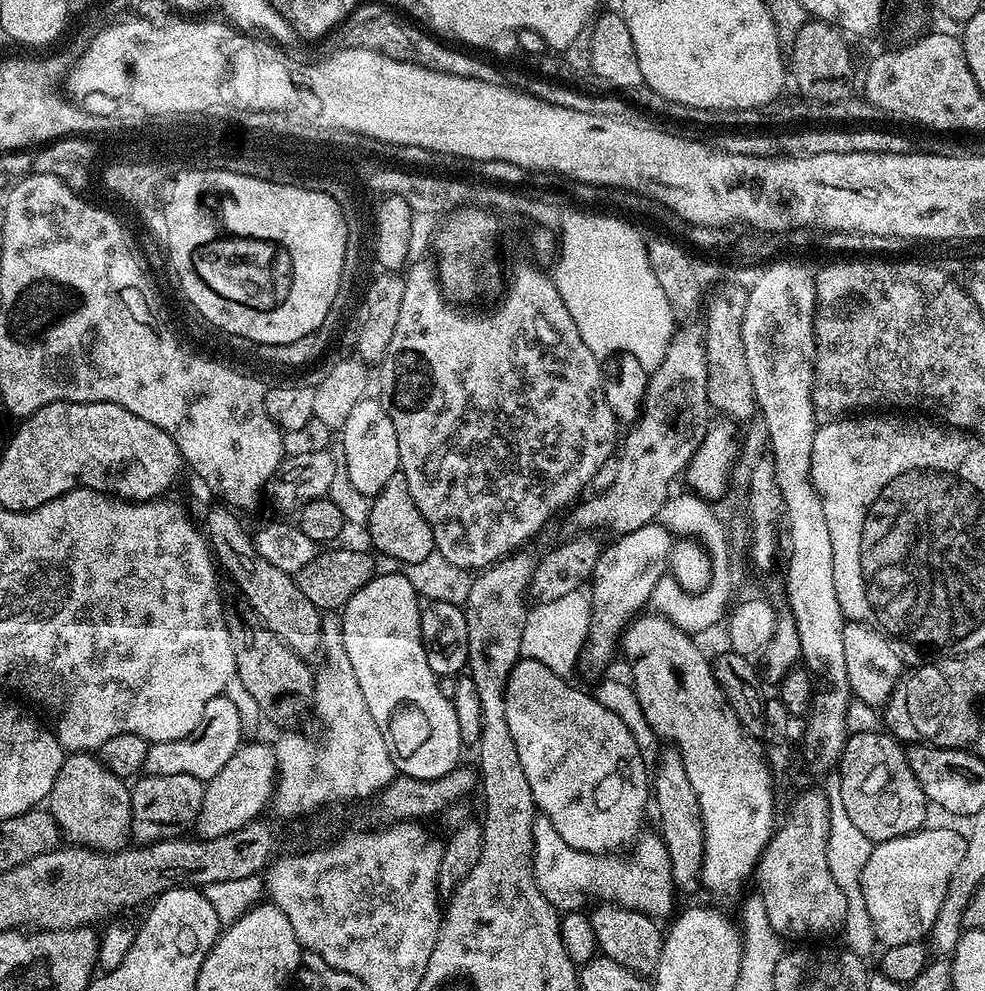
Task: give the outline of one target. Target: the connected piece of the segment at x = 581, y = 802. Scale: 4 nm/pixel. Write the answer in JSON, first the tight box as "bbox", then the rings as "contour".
{"bbox":[506,658,650,854],"contour":[[[521,658],[516,663],[506,686],[506,723],[510,725],[510,735],[514,737],[514,746],[516,747],[514,760],[515,763],[520,765],[522,774],[526,774],[526,782],[530,782],[530,794],[534,794],[537,809],[552,823],[554,830],[558,830],[562,842],[566,842],[568,846],[574,846],[576,850],[582,850],[583,852],[616,854],[629,846],[635,845],[641,835],[642,829],[640,827],[644,824],[644,807],[647,804],[649,807],[650,804],[650,765],[642,760],[641,751],[638,750],[633,735],[630,734],[625,723],[618,718],[618,715],[608,710],[606,706],[602,706],[602,702],[596,700],[591,691],[583,692],[582,689],[575,688],[574,685],[568,683],[572,682],[559,676],[536,660]]]}

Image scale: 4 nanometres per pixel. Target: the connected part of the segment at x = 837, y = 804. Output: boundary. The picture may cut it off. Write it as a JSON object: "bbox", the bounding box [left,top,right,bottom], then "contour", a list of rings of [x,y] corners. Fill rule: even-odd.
{"bbox":[826,775,878,958],"contour":[[[829,775],[827,780],[826,793],[830,808],[830,840],[827,857],[834,881],[838,882],[839,889],[846,896],[846,918],[842,927],[845,940],[843,943],[849,952],[868,958],[872,951],[873,953],[877,951],[878,941],[874,934],[874,926],[870,922],[870,910],[866,910],[866,898],[862,894],[862,869],[866,866],[866,858],[870,858],[874,841],[866,838],[866,834],[862,834],[862,830],[858,830],[858,826],[854,826],[854,822],[850,822],[850,817],[846,815],[846,806],[842,806],[839,775]]]}

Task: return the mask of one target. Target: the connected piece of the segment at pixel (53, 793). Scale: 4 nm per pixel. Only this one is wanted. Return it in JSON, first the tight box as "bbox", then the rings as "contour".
{"bbox":[46,752,132,852],"contour":[[[73,752],[65,755],[62,766],[58,770],[58,778],[54,778],[54,786],[48,795],[46,808],[47,811],[52,813],[54,822],[58,822],[63,839],[81,848],[95,848],[98,852],[121,852],[122,849],[129,847],[130,841],[132,840],[132,794],[129,785],[118,774],[111,772],[104,765],[104,761],[100,759],[99,755],[93,754],[92,752]]]}

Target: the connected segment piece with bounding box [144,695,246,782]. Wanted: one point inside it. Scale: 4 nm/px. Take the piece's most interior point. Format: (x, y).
(216, 739)

